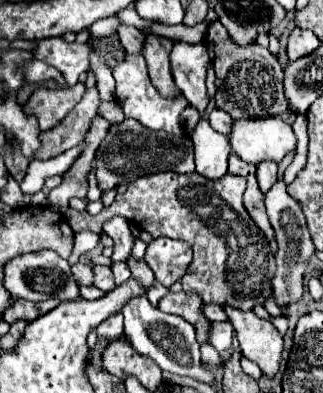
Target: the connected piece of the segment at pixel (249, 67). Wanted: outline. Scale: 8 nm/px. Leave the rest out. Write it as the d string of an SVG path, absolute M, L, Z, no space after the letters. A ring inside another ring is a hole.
M218 20L208 26L204 44L208 46L210 62L216 72L216 108L222 108L234 120L280 116L288 110L282 92L282 66L268 48L256 42L248 46L234 44L234 40L230 40L230 34Z

